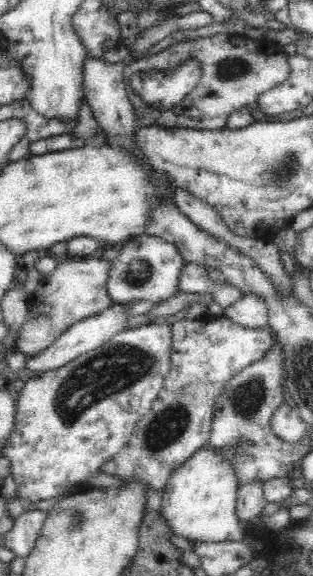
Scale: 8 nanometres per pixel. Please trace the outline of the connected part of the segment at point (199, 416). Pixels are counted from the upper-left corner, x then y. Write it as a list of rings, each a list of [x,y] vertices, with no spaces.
[[[204,313],[196,320],[170,323],[170,372],[150,410],[141,416],[126,446],[110,459],[102,472],[124,481],[138,481],[162,493],[170,475],[204,444],[211,433],[215,404],[228,381],[243,368],[260,360],[274,344],[269,325],[246,328],[228,317]]]

